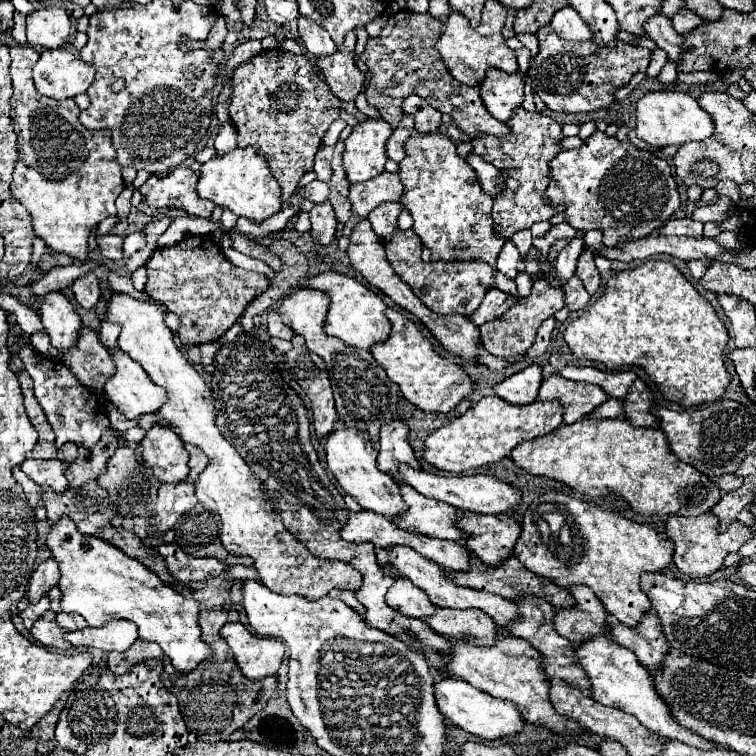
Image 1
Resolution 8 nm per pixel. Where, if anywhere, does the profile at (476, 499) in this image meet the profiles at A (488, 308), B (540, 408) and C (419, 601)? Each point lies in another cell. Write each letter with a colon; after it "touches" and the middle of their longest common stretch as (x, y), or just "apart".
A: apart
B: touches (456, 474)
C: apart

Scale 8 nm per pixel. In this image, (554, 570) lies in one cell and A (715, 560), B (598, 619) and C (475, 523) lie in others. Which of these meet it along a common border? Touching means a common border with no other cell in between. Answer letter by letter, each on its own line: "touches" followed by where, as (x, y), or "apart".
A: touches (673, 544)
B: touches (595, 596)
C: touches (518, 538)

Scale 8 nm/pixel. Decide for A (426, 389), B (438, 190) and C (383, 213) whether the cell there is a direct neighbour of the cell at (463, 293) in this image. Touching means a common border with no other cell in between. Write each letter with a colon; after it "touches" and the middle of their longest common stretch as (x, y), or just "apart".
A: apart
B: touches (476, 260)
C: touches (391, 235)

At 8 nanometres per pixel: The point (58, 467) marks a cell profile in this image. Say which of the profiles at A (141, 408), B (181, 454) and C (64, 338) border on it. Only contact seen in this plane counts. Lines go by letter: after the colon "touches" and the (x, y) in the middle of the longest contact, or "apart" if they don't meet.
A: apart
B: apart
C: apart

